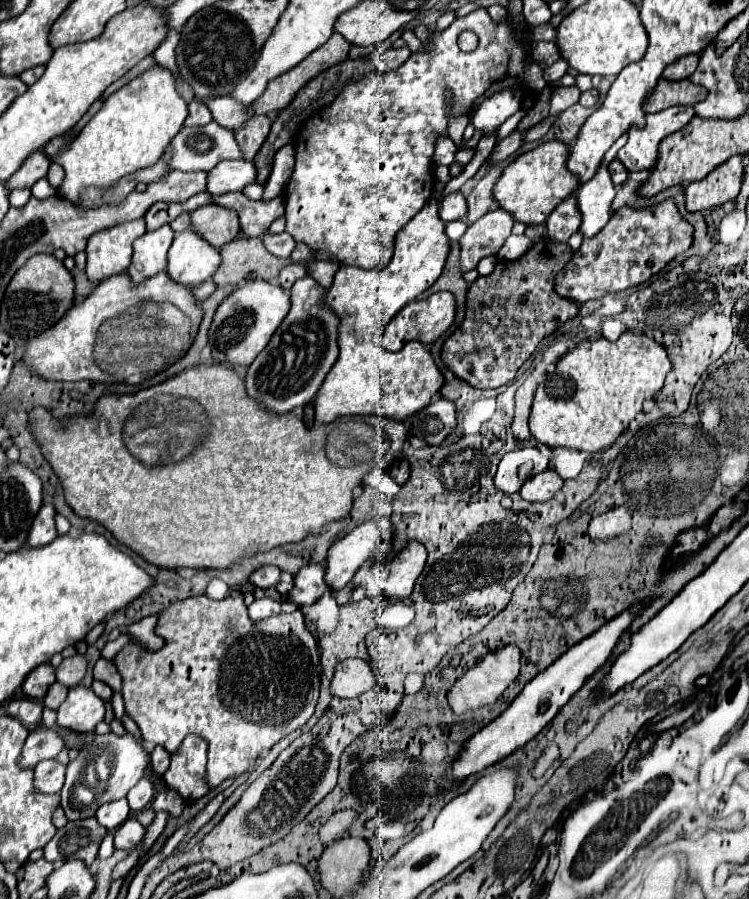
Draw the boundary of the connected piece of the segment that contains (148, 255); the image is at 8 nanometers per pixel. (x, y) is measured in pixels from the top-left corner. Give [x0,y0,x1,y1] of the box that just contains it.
[126,225,174,285]

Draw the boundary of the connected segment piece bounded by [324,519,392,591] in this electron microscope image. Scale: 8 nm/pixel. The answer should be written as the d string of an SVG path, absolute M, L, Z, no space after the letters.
M374 519L366 521L330 547L324 581L330 585L332 591L338 591L354 577L354 573L360 569L364 561L372 557L376 559L382 553L388 555L390 551L392 551L392 531L384 533L380 531Z

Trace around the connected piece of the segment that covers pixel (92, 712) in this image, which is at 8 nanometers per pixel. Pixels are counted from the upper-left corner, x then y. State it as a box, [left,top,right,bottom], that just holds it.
[56,685,104,733]

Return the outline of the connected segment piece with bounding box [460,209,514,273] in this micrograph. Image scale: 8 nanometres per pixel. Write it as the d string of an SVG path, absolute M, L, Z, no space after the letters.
M494 209L470 225L460 237L460 271L466 273L474 269L482 257L496 255L510 237L512 225L512 215L502 209Z

